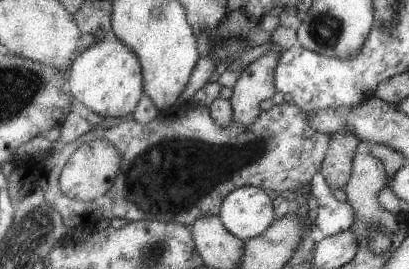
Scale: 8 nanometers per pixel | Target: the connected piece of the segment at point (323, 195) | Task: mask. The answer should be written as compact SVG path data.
M319 168L312 175L309 192L318 201L318 214L312 225L316 226L322 236L334 236L350 229L354 222L352 207L347 201L336 201L326 186Z

